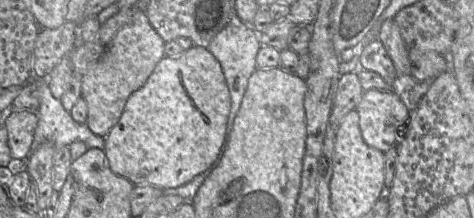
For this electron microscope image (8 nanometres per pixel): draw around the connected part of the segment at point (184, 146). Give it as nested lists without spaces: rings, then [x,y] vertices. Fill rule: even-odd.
[[[192,46],[179,56],[164,56],[146,83],[127,100],[122,115],[105,137],[104,152],[110,169],[134,186],[177,188],[206,171],[225,140],[230,93],[218,60],[205,47]]]

